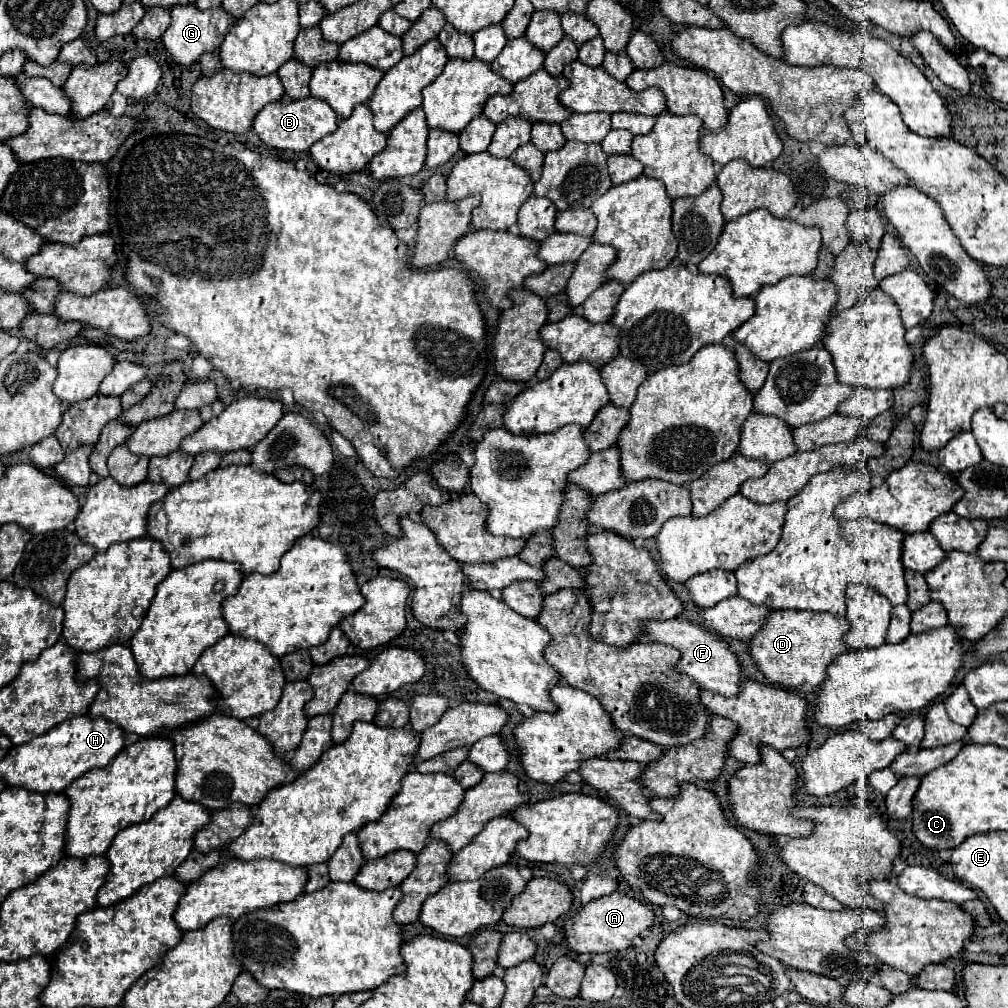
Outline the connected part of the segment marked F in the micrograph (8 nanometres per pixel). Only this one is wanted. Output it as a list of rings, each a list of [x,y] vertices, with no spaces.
[[[682,619],[644,621],[642,633],[650,641],[658,641],[658,643],[664,643],[664,645],[678,649],[680,659],[676,663],[676,671],[690,677],[696,685],[700,685],[700,689],[708,689],[708,691],[724,695],[724,697],[732,697],[738,693],[736,689],[740,685],[740,663],[718,635],[714,635],[714,633],[706,631],[704,627],[694,625],[690,621],[682,621]]]

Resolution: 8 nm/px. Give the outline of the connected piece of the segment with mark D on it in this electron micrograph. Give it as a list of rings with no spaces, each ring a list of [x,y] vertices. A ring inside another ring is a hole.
[[[772,611],[760,631],[748,641],[748,653],[760,673],[778,687],[798,689],[802,685],[818,687],[826,677],[826,667],[846,649],[842,635],[850,629],[846,619],[816,611]]]

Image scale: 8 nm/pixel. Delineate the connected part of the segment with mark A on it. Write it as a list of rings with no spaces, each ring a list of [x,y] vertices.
[[[614,891],[610,895],[598,897],[588,905],[582,905],[572,917],[564,921],[564,935],[568,949],[576,953],[606,953],[606,951],[622,951],[632,945],[632,939],[646,931],[654,921],[654,913],[640,903],[638,899]]]

